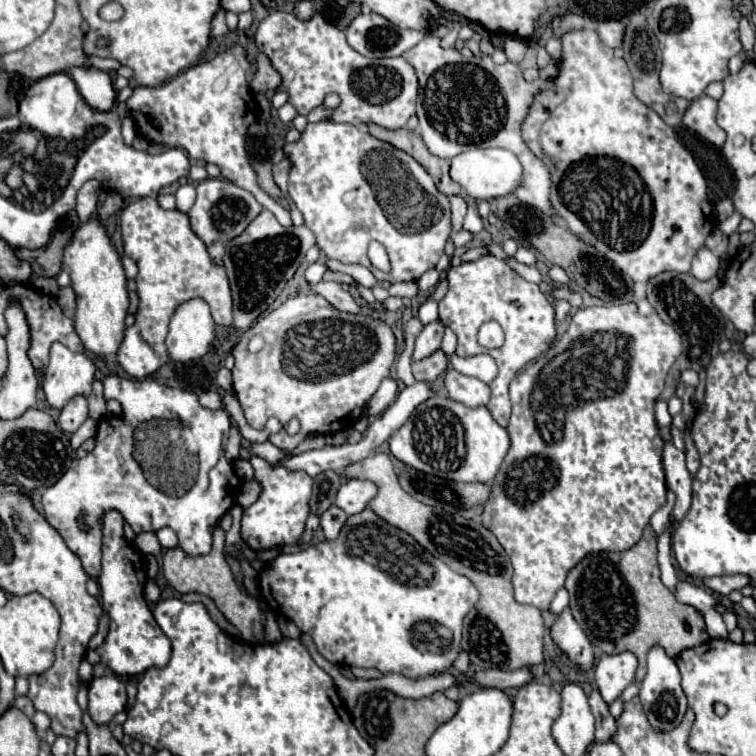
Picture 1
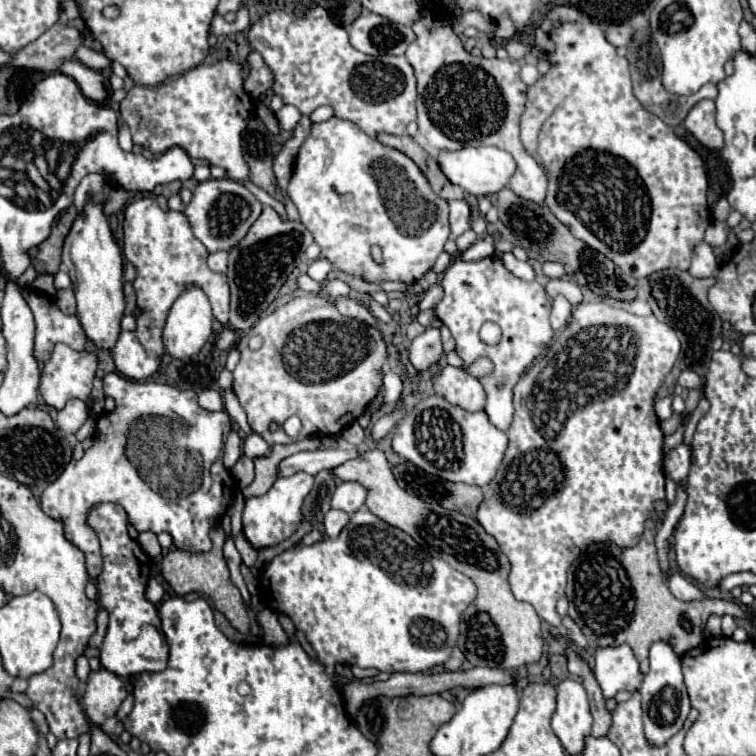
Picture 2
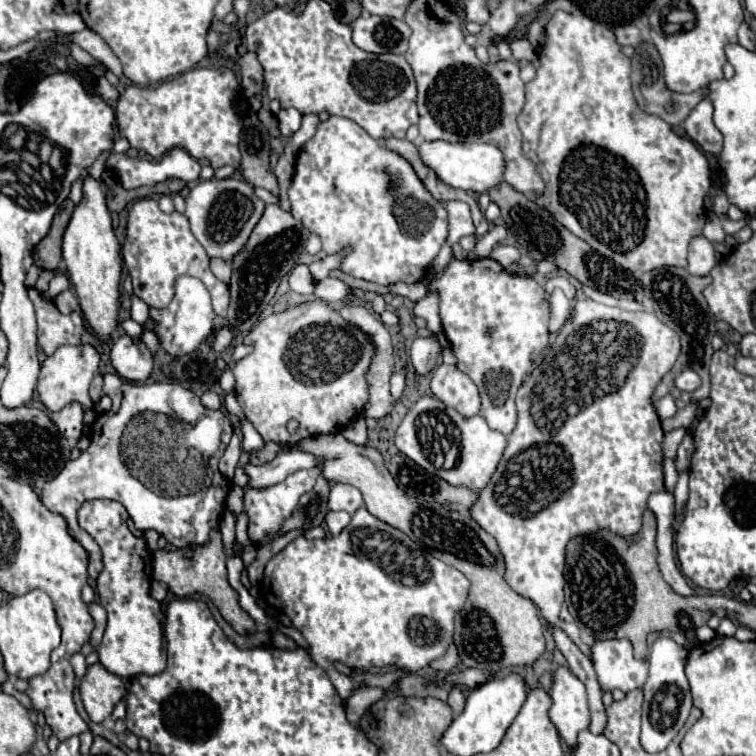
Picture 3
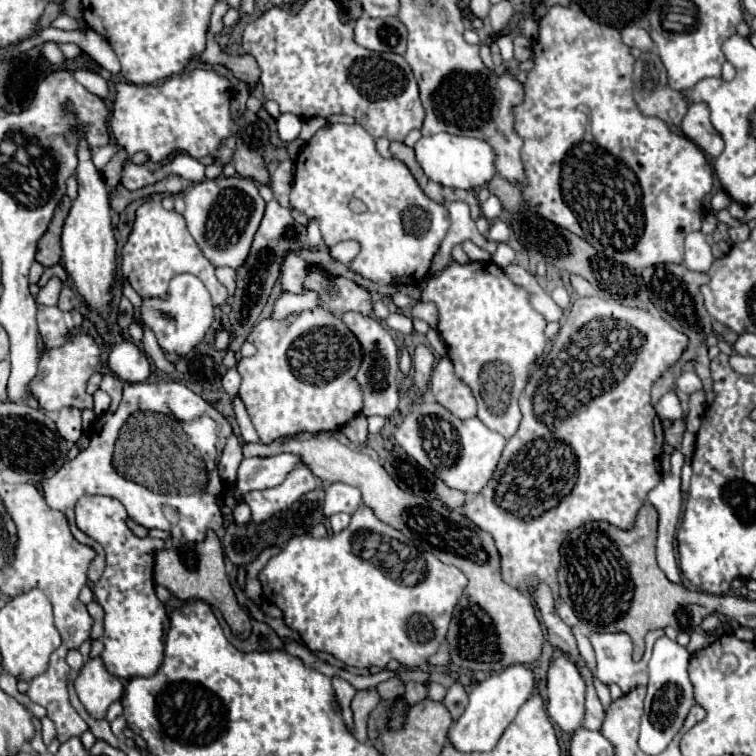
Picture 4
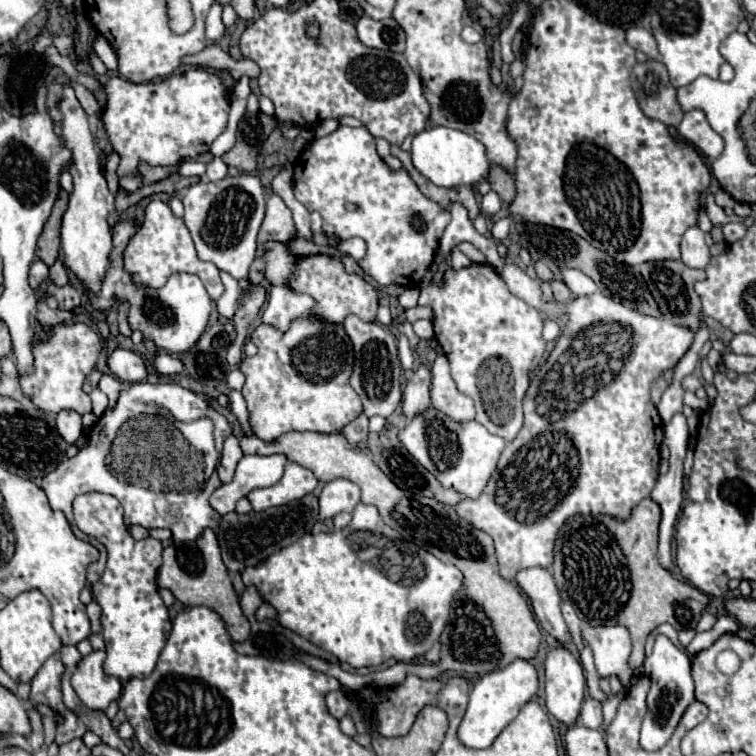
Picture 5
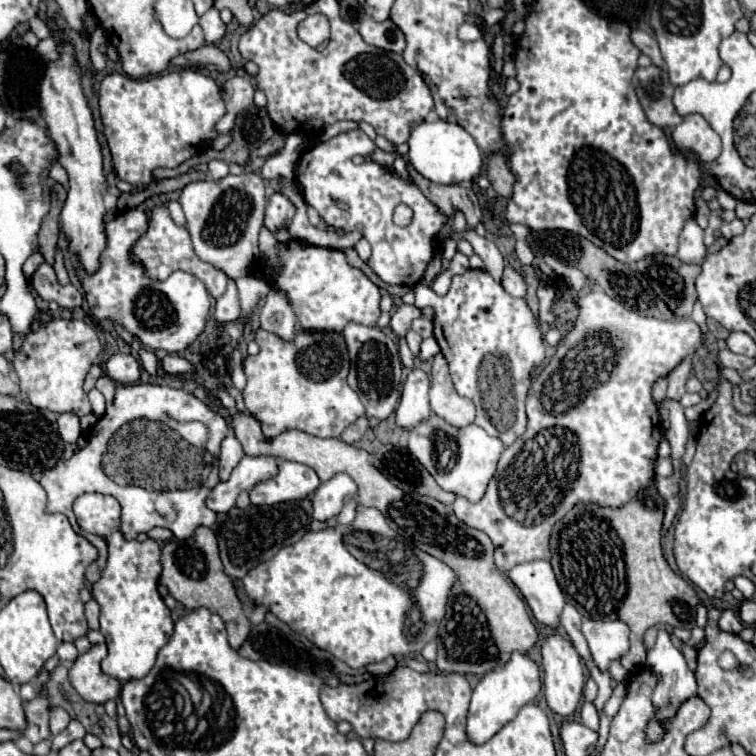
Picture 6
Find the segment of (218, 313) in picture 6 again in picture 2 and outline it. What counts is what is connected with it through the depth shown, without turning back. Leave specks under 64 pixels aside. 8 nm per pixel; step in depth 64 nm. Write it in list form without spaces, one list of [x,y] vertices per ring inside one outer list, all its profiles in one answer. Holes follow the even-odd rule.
[[[218,250],[218,252],[212,252],[208,256],[208,266],[212,270],[220,270],[220,272],[226,272],[226,262],[228,262],[228,252],[226,250]]]

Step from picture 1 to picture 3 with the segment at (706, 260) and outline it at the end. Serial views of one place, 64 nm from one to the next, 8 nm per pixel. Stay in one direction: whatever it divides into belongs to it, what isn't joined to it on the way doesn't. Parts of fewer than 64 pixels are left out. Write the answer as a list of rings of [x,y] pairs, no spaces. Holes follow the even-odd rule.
[[[696,236],[690,242],[688,272],[696,276],[708,276],[714,266],[716,266],[716,256],[714,256],[712,242],[708,242],[704,236]]]

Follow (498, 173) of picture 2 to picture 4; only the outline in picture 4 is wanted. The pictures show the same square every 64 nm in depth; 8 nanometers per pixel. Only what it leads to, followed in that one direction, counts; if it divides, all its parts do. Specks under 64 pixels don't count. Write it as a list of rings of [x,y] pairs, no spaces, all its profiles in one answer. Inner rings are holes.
[[[440,132],[436,136],[420,138],[414,150],[416,150],[416,160],[420,162],[426,176],[448,188],[464,188],[464,190],[482,188],[496,176],[496,166],[494,166],[496,152],[484,140]]]

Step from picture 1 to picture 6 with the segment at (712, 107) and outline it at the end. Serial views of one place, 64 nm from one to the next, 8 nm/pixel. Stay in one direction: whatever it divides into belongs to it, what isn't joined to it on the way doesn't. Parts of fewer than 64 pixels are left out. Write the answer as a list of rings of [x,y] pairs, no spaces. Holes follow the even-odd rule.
[[[700,114],[684,116],[682,124],[672,130],[672,140],[678,150],[694,152],[700,162],[710,164],[718,158],[722,150],[720,136],[710,128],[710,124]]]

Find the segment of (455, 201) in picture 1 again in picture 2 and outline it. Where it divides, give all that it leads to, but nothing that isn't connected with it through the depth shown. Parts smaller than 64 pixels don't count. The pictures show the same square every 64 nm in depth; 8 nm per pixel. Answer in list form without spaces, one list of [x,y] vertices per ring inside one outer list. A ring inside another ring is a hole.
[[[450,200],[450,230],[452,230],[452,238],[460,236],[464,230],[470,228],[468,218],[470,218],[470,206],[466,204],[466,200]]]

